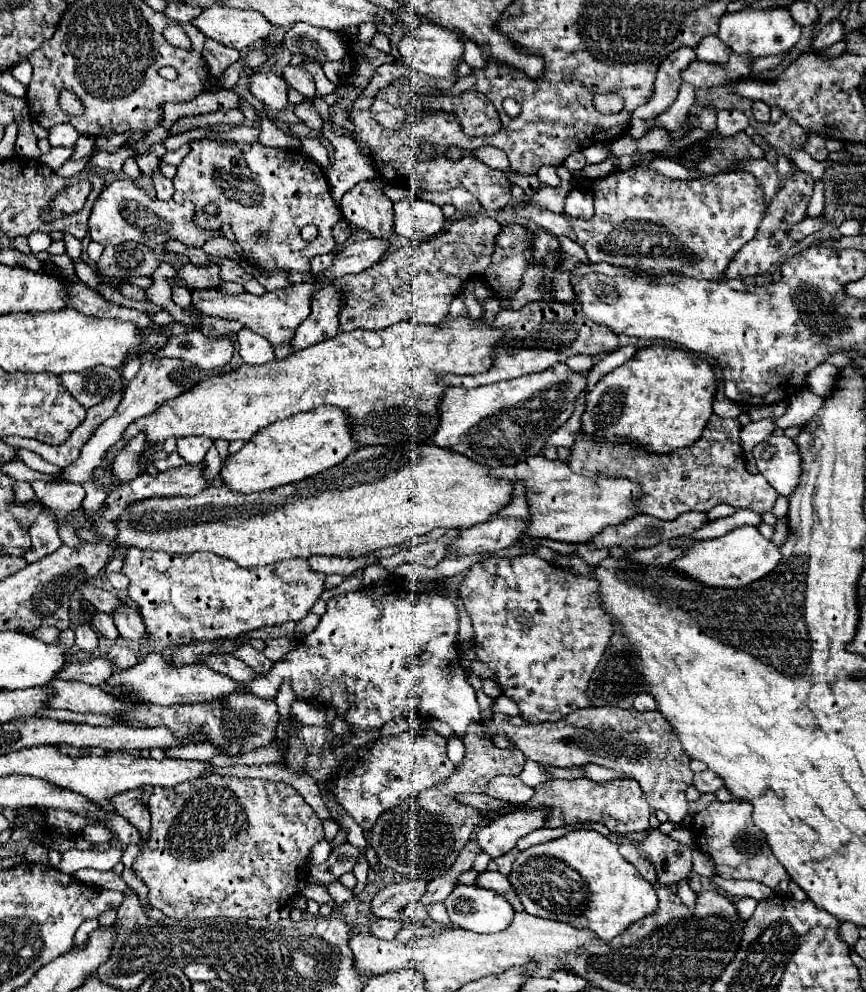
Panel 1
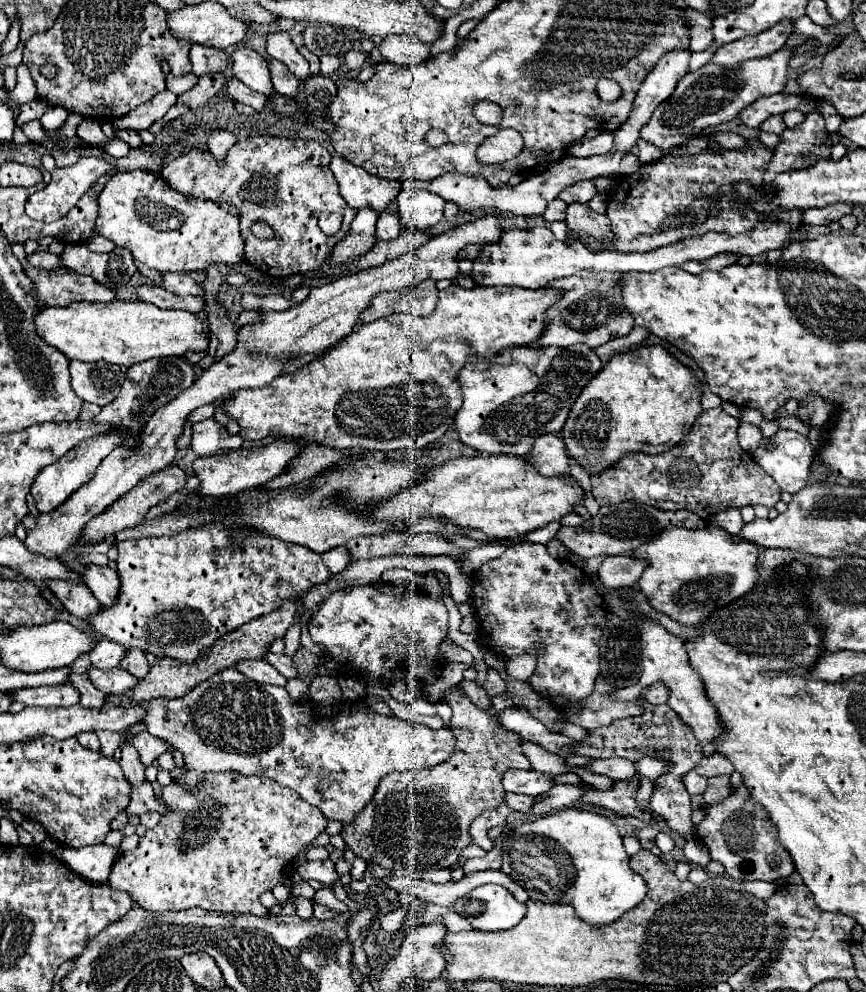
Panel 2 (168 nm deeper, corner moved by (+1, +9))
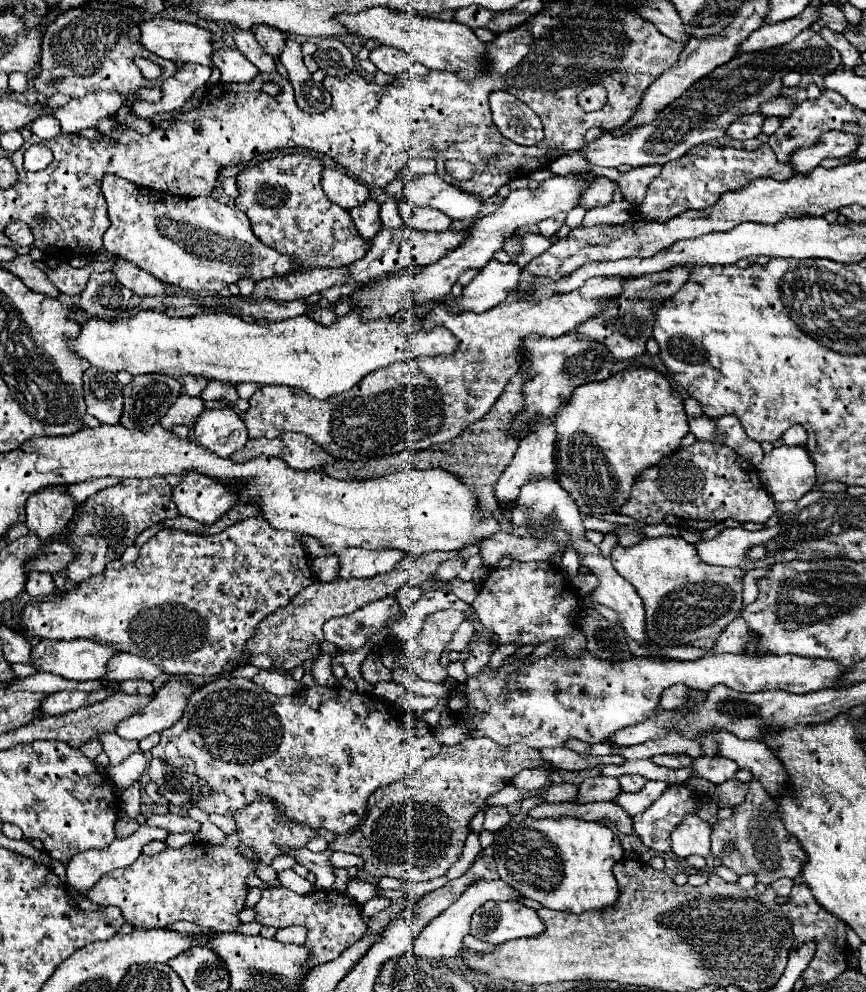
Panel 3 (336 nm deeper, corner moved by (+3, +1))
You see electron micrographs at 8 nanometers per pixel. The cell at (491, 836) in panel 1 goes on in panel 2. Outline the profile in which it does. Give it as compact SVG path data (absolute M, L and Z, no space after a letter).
M555 786L547 794L537 798L537 804L531 808L529 814L543 816L555 810L563 810L577 804L581 798L583 798L583 790L579 786Z

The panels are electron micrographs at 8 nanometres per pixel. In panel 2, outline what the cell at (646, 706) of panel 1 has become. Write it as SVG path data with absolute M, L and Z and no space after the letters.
M653 684L649 688L643 688L643 696L651 704L665 704L669 692L667 692L667 686L665 684Z

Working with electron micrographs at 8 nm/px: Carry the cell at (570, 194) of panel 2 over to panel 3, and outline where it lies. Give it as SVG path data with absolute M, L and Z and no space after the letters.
M595 178L589 188L581 194L579 198L579 206L583 208L595 208L595 206L605 206L611 202L611 196L613 196L613 190L617 188L617 184L609 178Z

